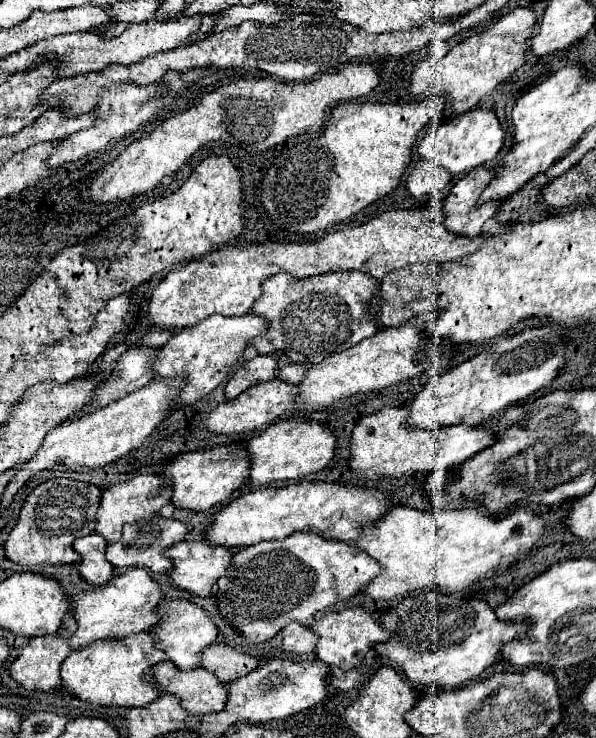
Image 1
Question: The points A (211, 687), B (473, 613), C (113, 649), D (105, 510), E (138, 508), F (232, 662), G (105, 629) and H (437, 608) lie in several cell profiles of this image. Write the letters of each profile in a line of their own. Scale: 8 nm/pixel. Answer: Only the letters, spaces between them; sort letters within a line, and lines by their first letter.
A
B H
C
D E
F
G

